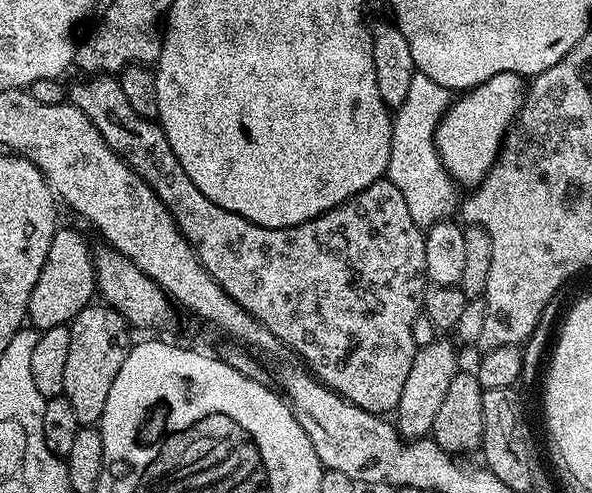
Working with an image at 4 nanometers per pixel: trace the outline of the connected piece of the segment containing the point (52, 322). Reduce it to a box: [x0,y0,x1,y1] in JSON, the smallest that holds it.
[26,227,132,427]

